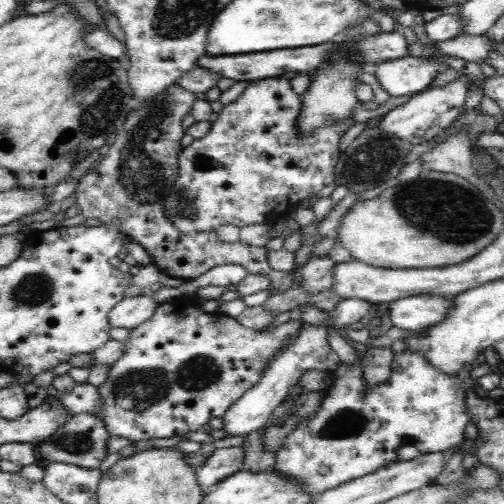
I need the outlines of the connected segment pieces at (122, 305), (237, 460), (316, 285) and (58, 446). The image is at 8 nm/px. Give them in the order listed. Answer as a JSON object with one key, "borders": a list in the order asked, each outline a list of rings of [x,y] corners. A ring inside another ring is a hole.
{"borders":[[[[135,296],[123,298],[117,302],[115,308],[108,316],[110,328],[128,328],[128,330],[140,326],[154,316],[160,304],[155,303],[152,296]]],[[[242,445],[214,450],[198,470],[198,483],[202,485],[204,493],[207,494],[223,478],[238,472],[243,458]]],[[[320,255],[317,259],[308,261],[301,269],[301,288],[307,294],[316,294],[332,286],[334,261],[327,255]]],[[[79,413],[70,418],[64,426],[56,429],[47,440],[35,445],[39,463],[43,465],[50,462],[66,462],[81,467],[96,469],[104,457],[108,455],[105,442],[111,437],[107,433],[106,422],[103,417],[94,413]]]]}

